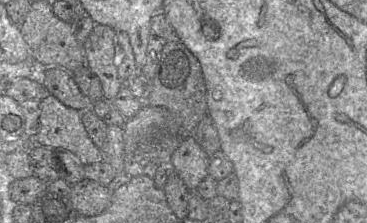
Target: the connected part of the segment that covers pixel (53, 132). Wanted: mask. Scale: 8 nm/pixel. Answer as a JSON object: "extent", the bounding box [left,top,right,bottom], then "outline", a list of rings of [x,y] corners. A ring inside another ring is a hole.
{"extent":[33,94,105,165],"outline":[[[51,94],[42,99],[39,106],[40,129],[33,138],[33,145],[68,150],[75,154],[84,165],[105,161],[104,152],[95,145],[84,127],[81,111],[64,105]]]}

